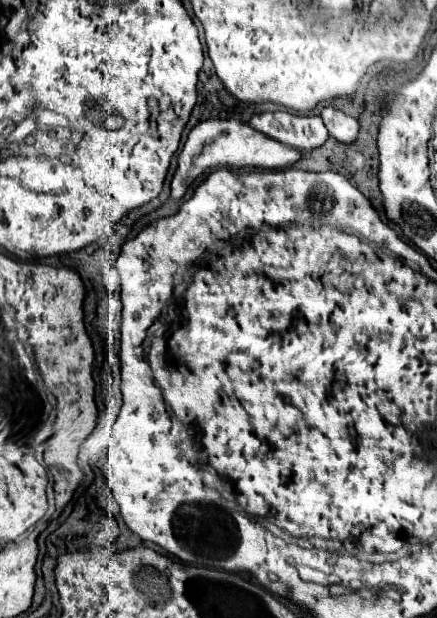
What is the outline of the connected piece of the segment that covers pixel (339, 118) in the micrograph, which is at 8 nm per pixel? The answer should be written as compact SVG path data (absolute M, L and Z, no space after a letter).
M326 107L322 109L320 117L324 119L324 125L330 133L330 137L338 139L340 143L354 143L356 137L358 137L358 121L346 113L342 113L340 109L336 107Z

